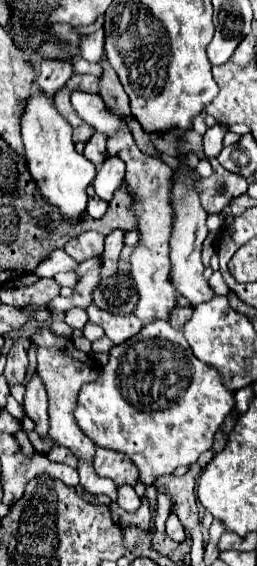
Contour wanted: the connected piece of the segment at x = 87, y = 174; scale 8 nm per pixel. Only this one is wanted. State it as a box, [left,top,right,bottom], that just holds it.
[21,88,97,224]

